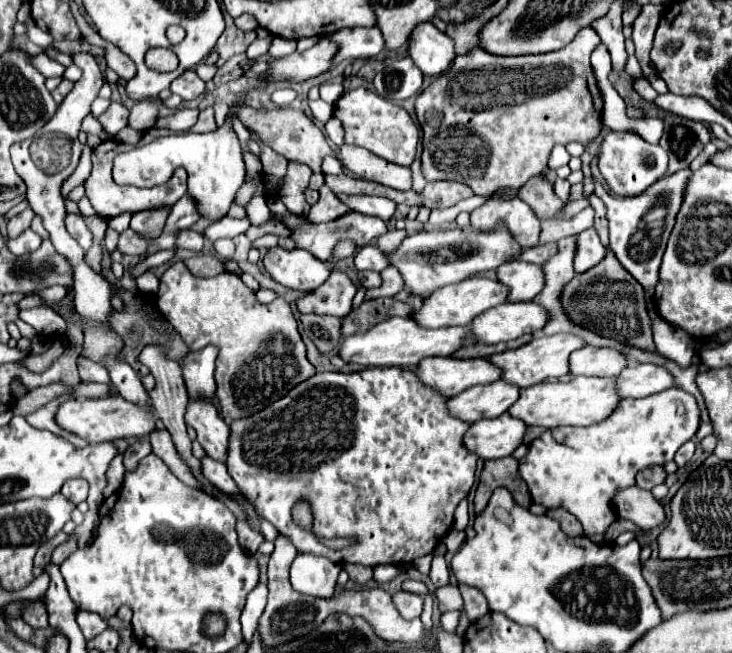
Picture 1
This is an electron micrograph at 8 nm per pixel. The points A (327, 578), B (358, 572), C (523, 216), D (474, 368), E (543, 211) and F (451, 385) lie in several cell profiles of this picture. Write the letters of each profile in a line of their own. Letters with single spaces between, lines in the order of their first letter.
A
B
C
D F
E

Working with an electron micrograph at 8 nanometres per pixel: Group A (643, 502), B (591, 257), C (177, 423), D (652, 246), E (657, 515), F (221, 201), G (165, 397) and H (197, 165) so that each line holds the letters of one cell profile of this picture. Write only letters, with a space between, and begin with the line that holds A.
A E
B
C G
D
F H

